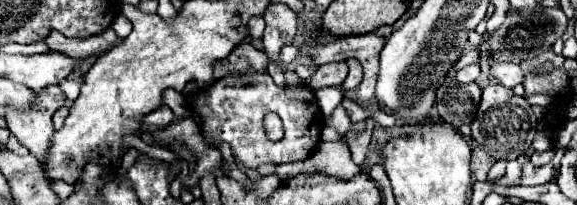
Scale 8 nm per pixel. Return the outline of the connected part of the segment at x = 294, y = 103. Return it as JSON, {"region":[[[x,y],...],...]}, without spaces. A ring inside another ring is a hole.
{"region":[[[247,72],[239,76],[225,76],[217,80],[211,88],[199,92],[191,110],[205,118],[203,136],[219,138],[233,146],[233,156],[247,168],[257,168],[259,164],[283,164],[305,160],[319,144],[319,134],[323,130],[323,114],[319,110],[315,94],[305,86],[275,86],[269,74]],[[239,78],[241,78],[241,98],[239,98]],[[267,112],[275,112],[283,120],[283,138],[271,142],[265,136],[263,118]]]}

